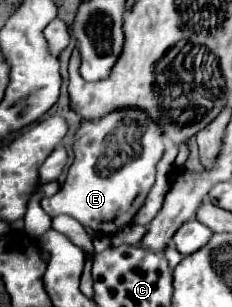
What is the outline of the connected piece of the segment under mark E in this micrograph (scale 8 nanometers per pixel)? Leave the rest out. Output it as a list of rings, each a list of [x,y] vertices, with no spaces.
[[[118,108],[96,120],[82,120],[74,134],[72,150],[74,162],[68,168],[60,192],[44,198],[42,208],[50,218],[68,214],[86,230],[112,236],[132,222],[154,184],[156,162],[164,152],[162,130],[142,108]]]

